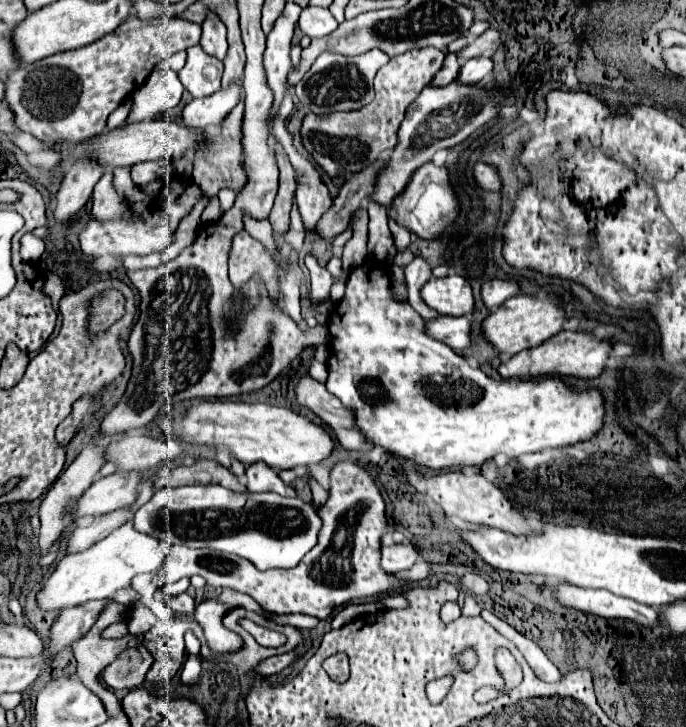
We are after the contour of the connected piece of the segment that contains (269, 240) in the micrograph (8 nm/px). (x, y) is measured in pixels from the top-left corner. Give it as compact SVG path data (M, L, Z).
M244 214L244 230L254 236L256 240L262 240L266 248L272 252L274 260L282 260L280 252L278 252L278 244L273 236L272 225L268 220L254 220L252 216Z

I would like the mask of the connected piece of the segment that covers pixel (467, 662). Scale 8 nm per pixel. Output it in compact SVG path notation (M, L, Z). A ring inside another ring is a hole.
M469 649L463 654L460 654L456 662L458 662L458 666L460 666L460 670L462 670L462 672L468 672L468 670L472 670L472 668L476 666L477 660L478 658L475 652Z

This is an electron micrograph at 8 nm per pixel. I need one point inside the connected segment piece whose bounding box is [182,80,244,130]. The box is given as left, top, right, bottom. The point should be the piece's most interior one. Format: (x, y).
(202, 112)

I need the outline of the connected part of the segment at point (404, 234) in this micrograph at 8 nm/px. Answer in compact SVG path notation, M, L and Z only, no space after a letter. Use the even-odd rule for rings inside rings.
M390 220L390 232L392 232L392 238L394 238L396 250L406 250L410 246L410 232L402 226L398 226L394 220Z

